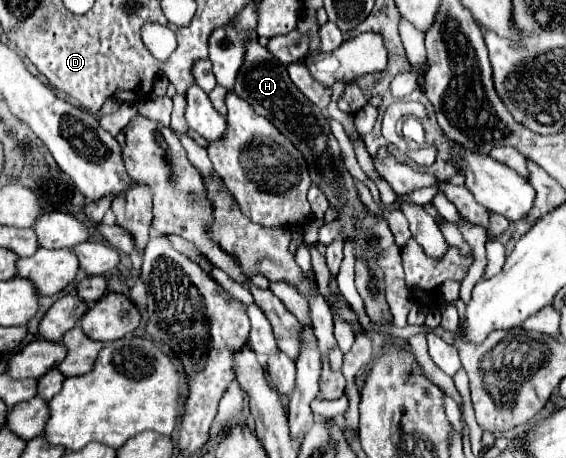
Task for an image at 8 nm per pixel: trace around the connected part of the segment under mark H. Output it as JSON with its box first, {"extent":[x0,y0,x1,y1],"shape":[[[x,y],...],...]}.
{"extent":[233,42,393,324],"shape":[[[255,42],[247,44],[245,64],[239,70],[237,84],[235,84],[233,92],[239,98],[247,100],[255,108],[255,112],[259,112],[261,116],[271,120],[279,128],[279,132],[283,132],[283,136],[293,140],[293,144],[303,152],[303,156],[307,156],[307,164],[311,168],[313,184],[317,184],[327,194],[329,204],[339,210],[339,220],[335,220],[331,224],[323,224],[319,228],[319,244],[331,244],[333,238],[339,232],[343,232],[345,240],[349,240],[349,238],[355,240],[355,258],[357,258],[357,262],[355,262],[355,286],[357,286],[357,292],[361,294],[361,298],[365,302],[367,316],[377,324],[381,324],[383,320],[391,320],[391,312],[389,312],[389,306],[385,302],[383,272],[373,264],[373,260],[385,248],[389,248],[393,244],[393,234],[391,234],[385,220],[375,224],[375,228],[371,228],[369,226],[371,216],[369,214],[363,216],[363,204],[357,196],[355,178],[343,166],[343,160],[341,160],[341,154],[339,154],[339,144],[337,144],[335,136],[331,136],[331,128],[329,128],[329,122],[325,120],[323,112],[315,104],[311,104],[291,84],[291,80],[287,76],[287,68],[283,64],[279,64],[267,52],[267,48],[263,48],[261,44],[255,44]]]}

